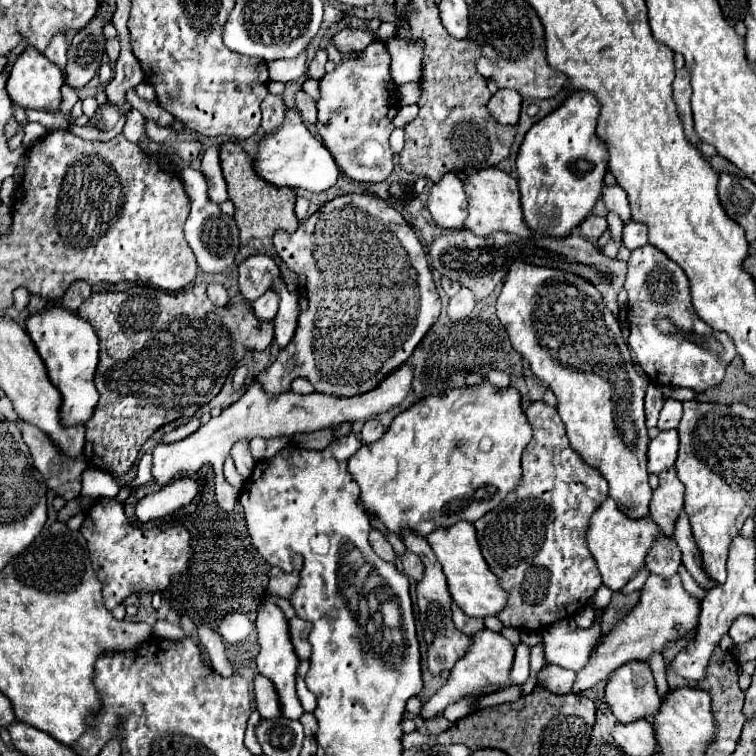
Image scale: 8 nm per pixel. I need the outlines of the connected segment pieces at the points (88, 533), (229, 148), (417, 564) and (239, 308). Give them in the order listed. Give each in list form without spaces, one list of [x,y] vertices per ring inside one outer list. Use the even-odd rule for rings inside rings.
[[[100,498],[86,512],[82,534],[88,540],[88,552],[98,580],[102,582],[102,600],[108,610],[124,602],[126,596],[138,592],[160,592],[168,586],[174,574],[188,568],[190,534],[184,526],[170,526],[166,530],[140,528],[128,522],[124,506],[116,498]]]
[[[236,142],[222,144],[222,148],[220,148],[220,164],[222,164],[222,172],[224,172],[224,178],[226,178],[226,184],[228,184],[230,200],[236,204],[234,220],[236,220],[238,230],[240,230],[240,252],[234,258],[234,264],[240,264],[242,260],[246,260],[252,254],[266,254],[266,256],[276,260],[288,290],[292,294],[296,294],[298,292],[298,276],[292,270],[288,270],[282,260],[278,260],[278,254],[274,252],[274,244],[272,244],[272,236],[274,236],[276,230],[294,232],[298,228],[298,218],[294,214],[294,202],[296,202],[294,190],[292,188],[276,188],[276,186],[264,182],[254,172],[252,158]]]
[[[404,552],[400,556],[400,562],[402,562],[402,568],[404,568],[404,574],[414,578],[414,580],[422,580],[422,574],[424,574],[424,564],[422,560],[414,554],[414,552]]]
[[[132,286],[126,292],[92,294],[80,308],[78,316],[90,322],[100,340],[100,360],[94,374],[94,384],[100,392],[100,402],[92,420],[86,422],[86,460],[108,472],[126,474],[142,448],[142,444],[164,424],[178,420],[188,406],[208,404],[224,386],[230,370],[244,358],[246,352],[264,352],[272,342],[272,322],[256,320],[248,302],[216,308],[208,316],[200,316],[200,292],[178,292],[174,308],[174,294],[152,286]]]

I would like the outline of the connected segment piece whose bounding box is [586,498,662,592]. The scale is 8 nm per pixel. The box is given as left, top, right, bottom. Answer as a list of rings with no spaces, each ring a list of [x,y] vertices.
[[[610,498],[604,500],[598,506],[598,510],[592,514],[592,518],[588,522],[588,532],[586,532],[588,550],[600,570],[604,586],[608,586],[612,592],[622,590],[628,584],[628,580],[634,578],[638,574],[638,570],[644,566],[646,550],[660,536],[660,532],[662,530],[650,520],[650,516],[632,520],[618,510],[614,500],[610,500]]]

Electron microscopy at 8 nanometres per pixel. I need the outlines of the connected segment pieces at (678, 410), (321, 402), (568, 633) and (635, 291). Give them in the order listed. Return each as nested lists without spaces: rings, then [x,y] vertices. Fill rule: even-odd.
[[[668,398],[668,400],[664,402],[664,408],[662,408],[660,418],[658,418],[658,430],[678,428],[680,418],[682,418],[682,402]]]
[[[400,366],[396,372],[392,372],[380,388],[374,388],[362,396],[354,398],[336,398],[328,394],[294,394],[294,392],[284,392],[274,398],[266,396],[260,382],[254,380],[246,394],[232,406],[228,406],[218,418],[212,418],[210,422],[202,424],[200,430],[196,430],[192,436],[180,442],[172,444],[160,444],[154,448],[152,454],[152,478],[160,484],[166,486],[170,480],[176,478],[186,478],[192,476],[202,468],[206,462],[218,462],[218,478],[222,478],[222,466],[224,460],[230,456],[230,448],[234,446],[236,440],[240,438],[274,438],[274,436],[294,436],[300,432],[314,432],[322,428],[330,428],[342,422],[356,422],[356,420],[368,420],[374,414],[388,412],[396,404],[400,404],[406,394],[410,392],[410,382],[412,382],[412,368]]]
[[[574,618],[560,620],[542,632],[544,658],[548,664],[578,672],[588,662],[600,636],[602,630],[598,624],[594,624],[590,630],[584,630],[574,622]]]
[[[652,244],[636,248],[628,260],[628,276],[626,276],[624,288],[628,290],[628,322],[630,322],[628,346],[634,352],[634,358],[640,364],[640,368],[648,374],[648,378],[656,386],[674,384],[674,386],[682,386],[682,388],[692,388],[694,392],[704,392],[710,386],[716,386],[718,382],[722,382],[726,368],[730,366],[730,362],[734,360],[734,354],[736,354],[734,342],[730,340],[730,336],[726,332],[712,330],[694,312],[688,278],[682,272],[682,268],[678,268],[678,264],[674,264],[662,250],[654,248]],[[660,314],[670,316],[670,320],[686,332],[718,338],[724,346],[722,358],[710,354],[702,346],[696,346],[694,342],[688,342],[680,336],[660,334],[654,328],[654,318]]]

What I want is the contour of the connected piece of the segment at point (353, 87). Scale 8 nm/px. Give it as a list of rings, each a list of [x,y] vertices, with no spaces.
[[[374,40],[366,50],[362,52],[350,52],[350,54],[342,54],[338,52],[332,42],[328,42],[326,46],[326,54],[330,58],[330,62],[334,62],[334,70],[328,72],[322,80],[320,80],[320,100],[318,100],[318,122],[316,122],[316,130],[324,142],[324,146],[330,150],[330,154],[334,156],[338,168],[360,182],[380,182],[386,180],[394,168],[394,154],[390,150],[388,144],[388,136],[394,130],[392,118],[398,112],[400,104],[398,104],[398,94],[396,94],[396,84],[390,78],[390,54],[384,48],[384,44],[380,40]]]

